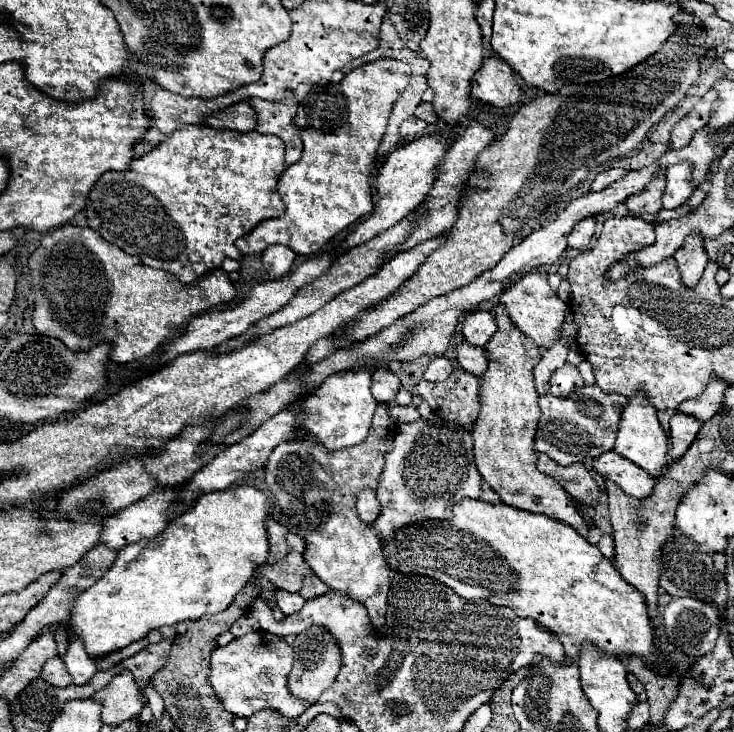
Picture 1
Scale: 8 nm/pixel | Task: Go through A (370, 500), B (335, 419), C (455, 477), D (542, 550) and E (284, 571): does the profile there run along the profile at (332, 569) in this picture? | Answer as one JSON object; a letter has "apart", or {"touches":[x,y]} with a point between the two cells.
{"A":{"touches":[356,506]},"B":{"touches":[334,449]},"C":{"touches":[384,461]},"D":{"touches":[384,558]},"E":{"touches":[304,543]}}

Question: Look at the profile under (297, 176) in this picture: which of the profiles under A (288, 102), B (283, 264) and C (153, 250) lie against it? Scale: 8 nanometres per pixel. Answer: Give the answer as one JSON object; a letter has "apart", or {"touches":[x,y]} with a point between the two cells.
{"A":{"touches":[299,136]},"B":{"touches":[281,244]},"C":{"touches":[266,218]}}

